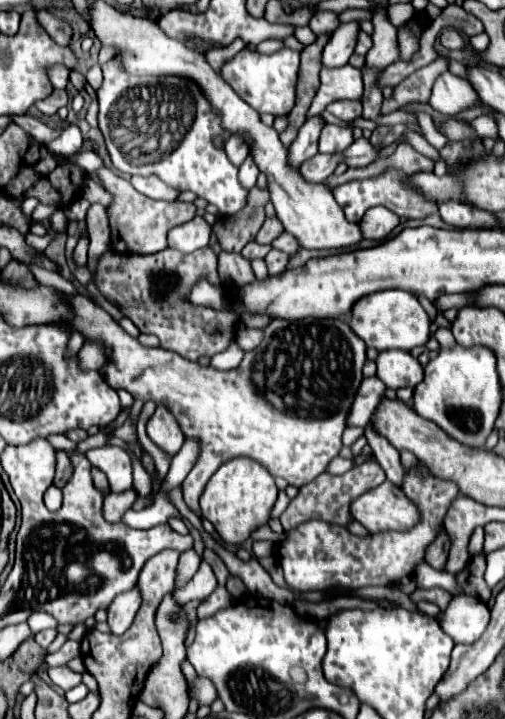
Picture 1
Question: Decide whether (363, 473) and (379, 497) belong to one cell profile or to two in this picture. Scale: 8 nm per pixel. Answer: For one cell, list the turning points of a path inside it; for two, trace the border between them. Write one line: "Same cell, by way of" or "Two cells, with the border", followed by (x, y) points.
Two cells, with the border (355, 519), (350, 510), (353, 499), (359, 498), (363, 493), (380, 486), (385, 480)

